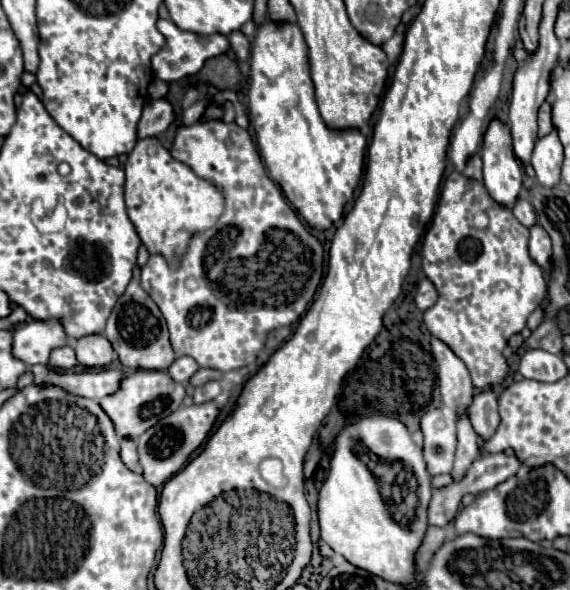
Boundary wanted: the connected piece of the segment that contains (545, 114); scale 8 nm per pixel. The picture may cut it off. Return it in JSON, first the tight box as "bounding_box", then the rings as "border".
{"bounding_box":[538,100,554,138],"border":[[[548,100],[540,106],[540,112],[538,112],[538,126],[540,126],[538,138],[546,136],[546,134],[552,132],[552,128],[554,128],[554,126],[552,126],[552,106],[550,106]]]}

